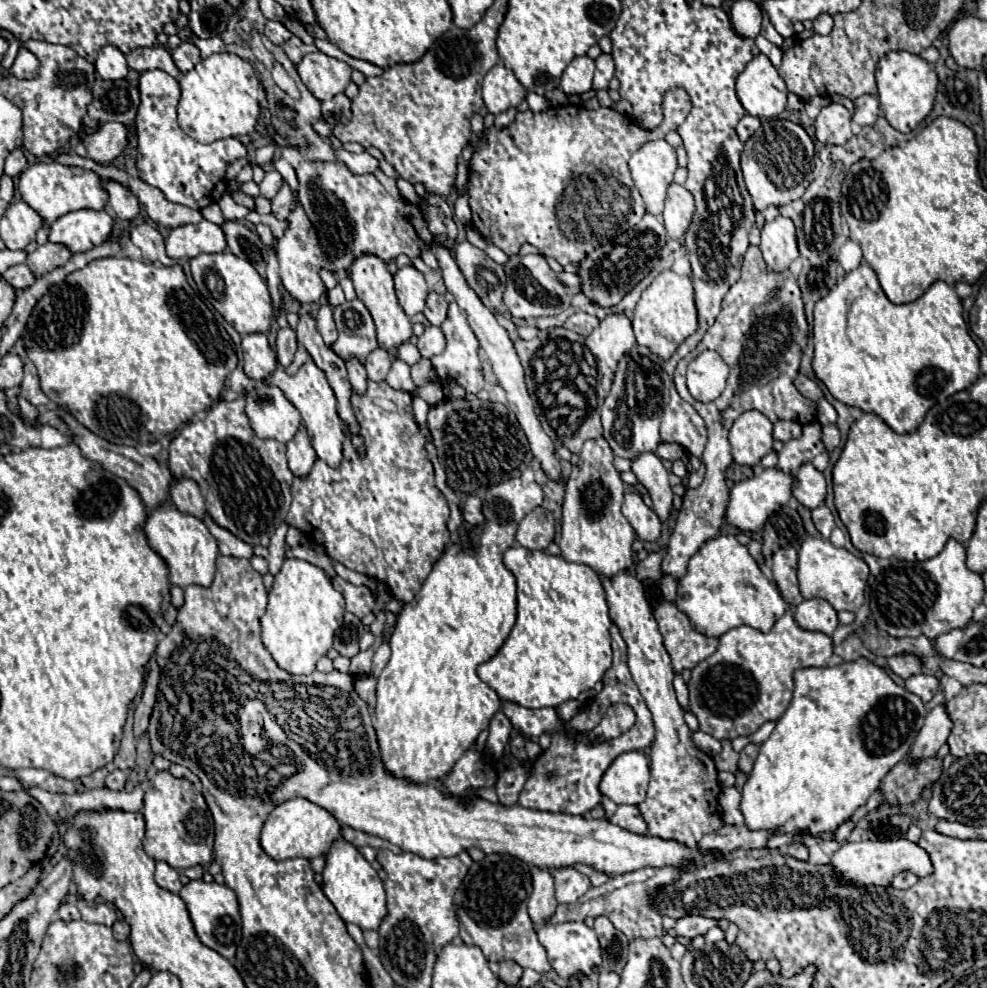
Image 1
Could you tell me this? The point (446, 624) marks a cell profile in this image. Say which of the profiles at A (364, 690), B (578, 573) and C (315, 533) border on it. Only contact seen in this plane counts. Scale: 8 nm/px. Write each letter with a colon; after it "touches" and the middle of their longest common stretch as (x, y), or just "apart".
A: touches (375, 693)
B: touches (510, 629)
C: touches (427, 576)

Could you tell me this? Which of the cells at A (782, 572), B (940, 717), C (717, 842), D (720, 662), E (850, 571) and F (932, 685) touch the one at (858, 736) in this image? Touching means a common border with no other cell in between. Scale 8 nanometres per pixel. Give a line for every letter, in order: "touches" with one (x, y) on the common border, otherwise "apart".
A: apart
B: touches (918, 731)
C: touches (759, 828)
D: touches (793, 686)
E: apart
F: touches (916, 695)

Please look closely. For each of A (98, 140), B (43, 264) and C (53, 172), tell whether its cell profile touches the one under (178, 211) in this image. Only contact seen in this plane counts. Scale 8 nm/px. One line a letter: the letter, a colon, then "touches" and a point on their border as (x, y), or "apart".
A: touches (90, 158)
B: apart
C: touches (78, 166)

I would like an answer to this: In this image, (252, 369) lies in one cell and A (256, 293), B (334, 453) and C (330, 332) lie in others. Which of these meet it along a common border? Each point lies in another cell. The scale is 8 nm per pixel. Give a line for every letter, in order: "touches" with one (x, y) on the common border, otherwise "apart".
A: touches (255, 332)
B: touches (270, 373)
C: apart

